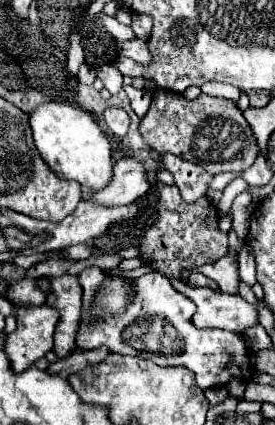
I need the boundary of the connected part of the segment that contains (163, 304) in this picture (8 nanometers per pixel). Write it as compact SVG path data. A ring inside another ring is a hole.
M88 267L78 275L78 281L84 289L82 323L76 333L78 347L92 349L106 345L112 353L142 355L160 367L186 367L194 373L196 385L204 391L212 387L226 387L232 379L248 381L252 377L250 349L246 347L244 335L222 329L196 329L192 325L196 305L186 295L178 293L164 275L148 273L138 277L134 281L136 299L128 311L116 317L102 317L98 321L88 319L88 309L92 307L94 293L104 281L104 273L98 267Z

